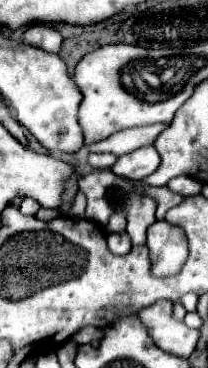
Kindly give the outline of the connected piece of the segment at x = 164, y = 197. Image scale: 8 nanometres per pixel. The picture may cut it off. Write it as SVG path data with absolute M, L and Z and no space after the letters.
M133 181L133 185L135 185L139 191L143 191L143 193L151 193L151 197L155 197L155 199L157 199L155 217L156 220L159 221L163 221L163 219L165 219L165 213L167 213L171 207L179 205L179 203L185 199L185 195L169 191L169 187L151 187L151 189L149 189L149 187L147 187L147 185L143 185L141 181Z

